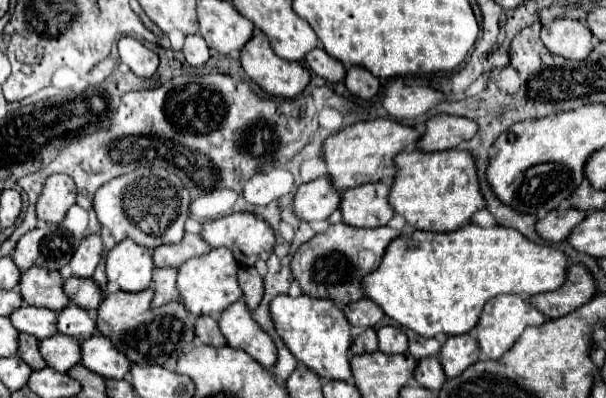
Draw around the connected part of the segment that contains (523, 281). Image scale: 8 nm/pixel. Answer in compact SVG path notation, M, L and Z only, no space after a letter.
M466 224L464 228L448 234L422 230L416 230L414 234L402 234L390 242L378 270L368 274L362 284L366 296L372 298L390 318L418 332L420 336L432 338L440 332L450 336L468 334L474 328L476 318L480 318L480 310L488 298L498 294L534 296L540 292L552 292L564 284L564 274L566 254L562 250L556 250L548 244L536 244L512 228L482 228L476 224Z

